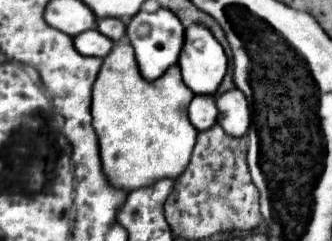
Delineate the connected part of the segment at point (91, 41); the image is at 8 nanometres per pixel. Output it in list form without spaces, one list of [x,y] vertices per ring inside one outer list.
[[[96,29],[82,31],[80,35],[74,35],[72,41],[76,51],[86,57],[106,57],[112,49],[112,41],[106,35],[100,35]]]

